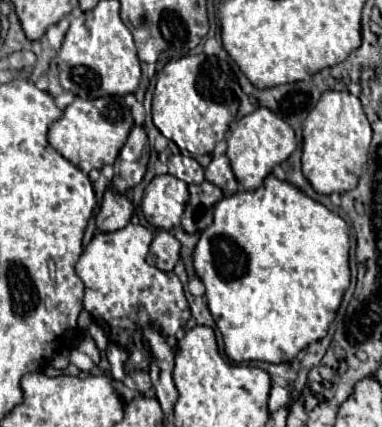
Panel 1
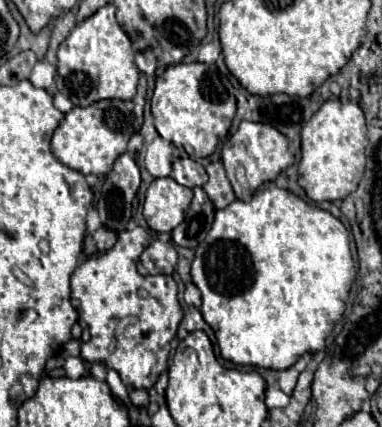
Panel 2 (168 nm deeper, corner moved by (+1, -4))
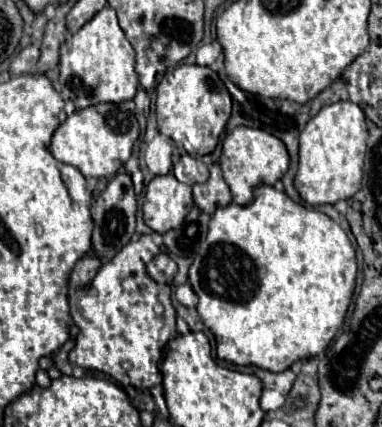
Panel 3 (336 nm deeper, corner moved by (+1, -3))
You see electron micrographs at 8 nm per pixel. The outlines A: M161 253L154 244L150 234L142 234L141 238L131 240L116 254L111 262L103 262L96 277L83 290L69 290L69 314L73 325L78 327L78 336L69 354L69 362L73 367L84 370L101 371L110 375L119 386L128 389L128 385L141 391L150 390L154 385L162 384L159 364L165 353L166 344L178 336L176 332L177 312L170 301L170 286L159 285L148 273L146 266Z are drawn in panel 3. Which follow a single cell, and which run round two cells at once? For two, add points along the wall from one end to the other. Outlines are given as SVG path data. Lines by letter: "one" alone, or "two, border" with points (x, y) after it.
A: one

